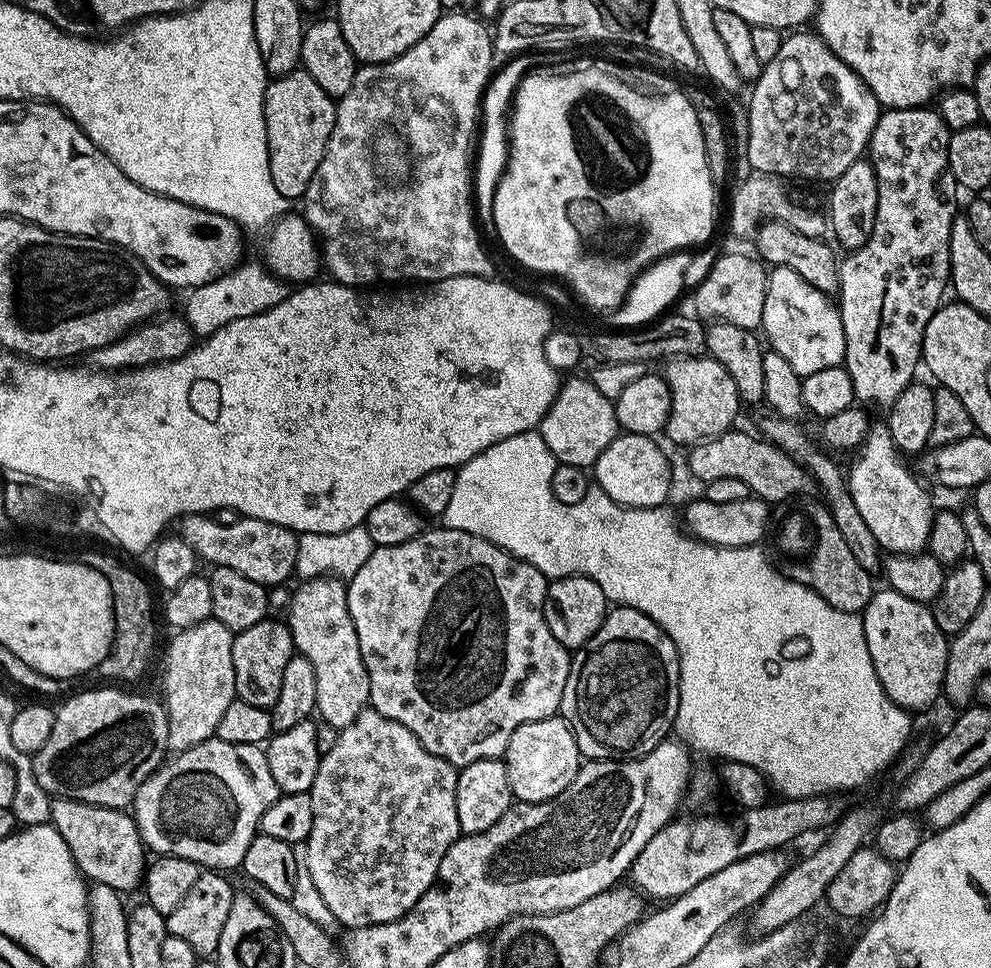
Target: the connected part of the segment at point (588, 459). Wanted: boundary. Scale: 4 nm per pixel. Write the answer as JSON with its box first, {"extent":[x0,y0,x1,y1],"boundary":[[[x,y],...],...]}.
{"extent":[540,379,621,469],"boundary":[[[591,379],[567,380],[561,383],[550,410],[540,419],[540,436],[550,446],[554,458],[566,466],[591,469],[598,462],[599,455],[621,431],[616,417],[616,405],[606,394],[594,390]]]}

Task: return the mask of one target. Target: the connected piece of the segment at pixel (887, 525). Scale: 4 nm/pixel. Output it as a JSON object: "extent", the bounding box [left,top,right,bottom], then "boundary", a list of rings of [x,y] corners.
{"extent":[846,423,934,556],"boundary":[[[873,423],[869,427],[858,455],[860,457],[853,462],[852,469],[847,469],[846,479],[854,506],[858,506],[858,514],[862,514],[866,526],[870,526],[870,534],[874,534],[885,553],[901,556],[923,553],[928,547],[934,507],[923,488],[925,485],[914,472],[912,477],[911,470],[900,461],[902,453],[893,442],[887,423]]]}

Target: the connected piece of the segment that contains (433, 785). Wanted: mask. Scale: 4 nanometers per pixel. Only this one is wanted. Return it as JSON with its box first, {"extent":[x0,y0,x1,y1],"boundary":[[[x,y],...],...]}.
{"extent":[306,706,462,929],"boundary":[[[371,706],[365,708],[362,714],[358,714],[356,721],[350,726],[340,729],[338,742],[334,742],[334,750],[330,754],[321,756],[318,774],[312,783],[312,805],[314,806],[314,826],[310,826],[310,834],[307,838],[306,866],[310,866],[310,878],[314,882],[314,887],[318,889],[318,894],[322,894],[322,902],[334,914],[337,925],[345,929],[365,928],[375,924],[385,924],[394,922],[402,918],[410,909],[416,905],[418,898],[430,890],[430,886],[436,880],[438,866],[442,866],[442,858],[446,858],[446,850],[455,840],[459,840],[462,833],[458,826],[458,770],[450,762],[430,754],[406,726],[378,714]]]}

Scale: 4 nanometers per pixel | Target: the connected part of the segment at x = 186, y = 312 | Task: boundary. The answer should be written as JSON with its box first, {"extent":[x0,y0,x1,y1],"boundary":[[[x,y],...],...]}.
{"extent":[182,263,290,338],"boundary":[[[263,263],[246,264],[237,266],[228,273],[226,280],[227,283],[232,283],[232,292],[192,290],[187,293],[188,305],[182,309],[182,315],[197,337],[203,338],[212,332],[217,332],[230,322],[238,322],[238,318],[250,318],[254,314],[262,314],[287,298],[290,288],[285,281],[273,276]]]}

